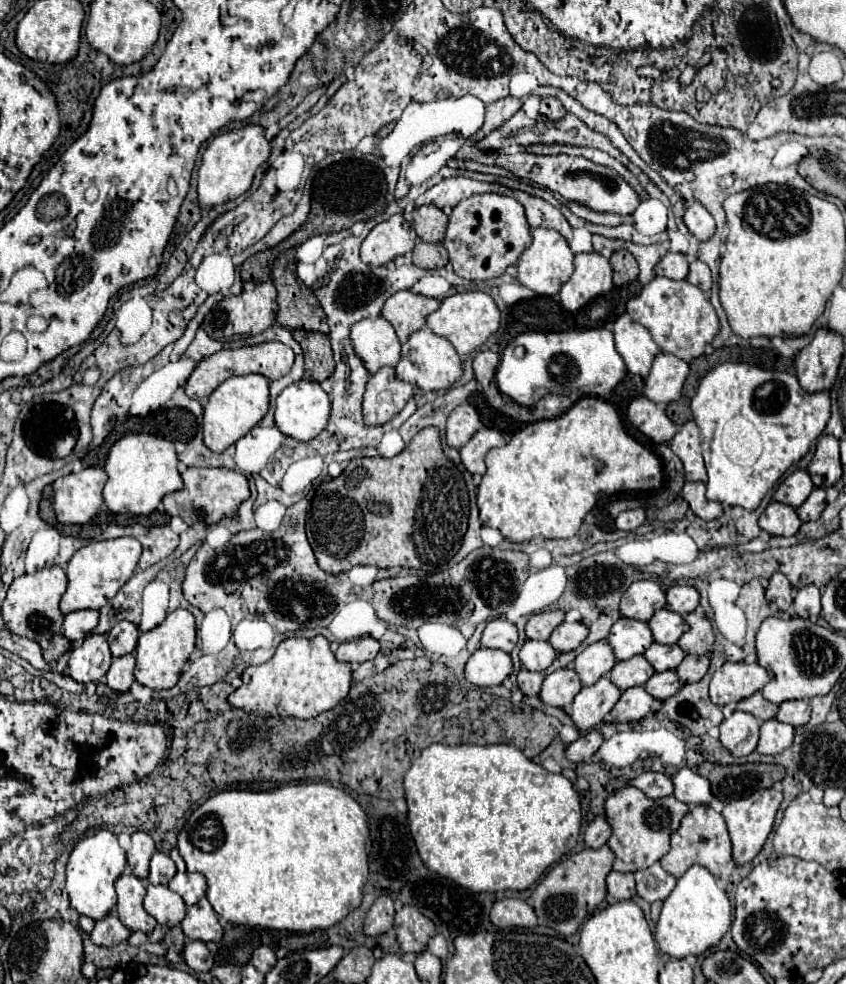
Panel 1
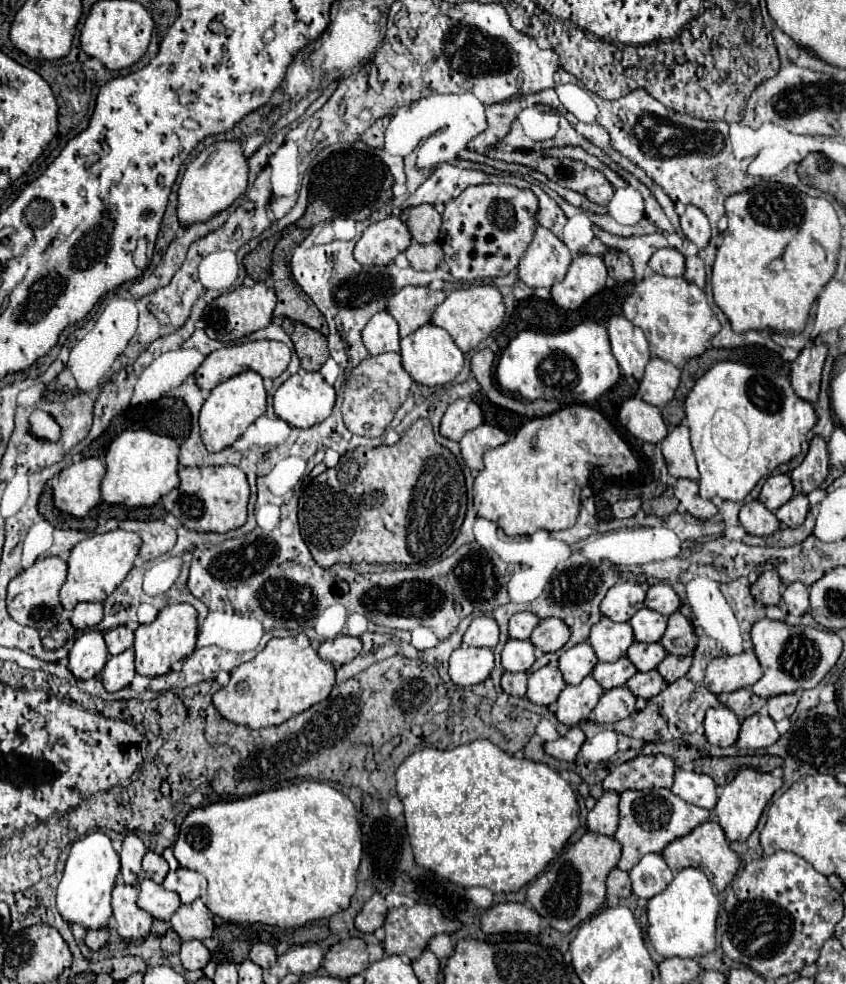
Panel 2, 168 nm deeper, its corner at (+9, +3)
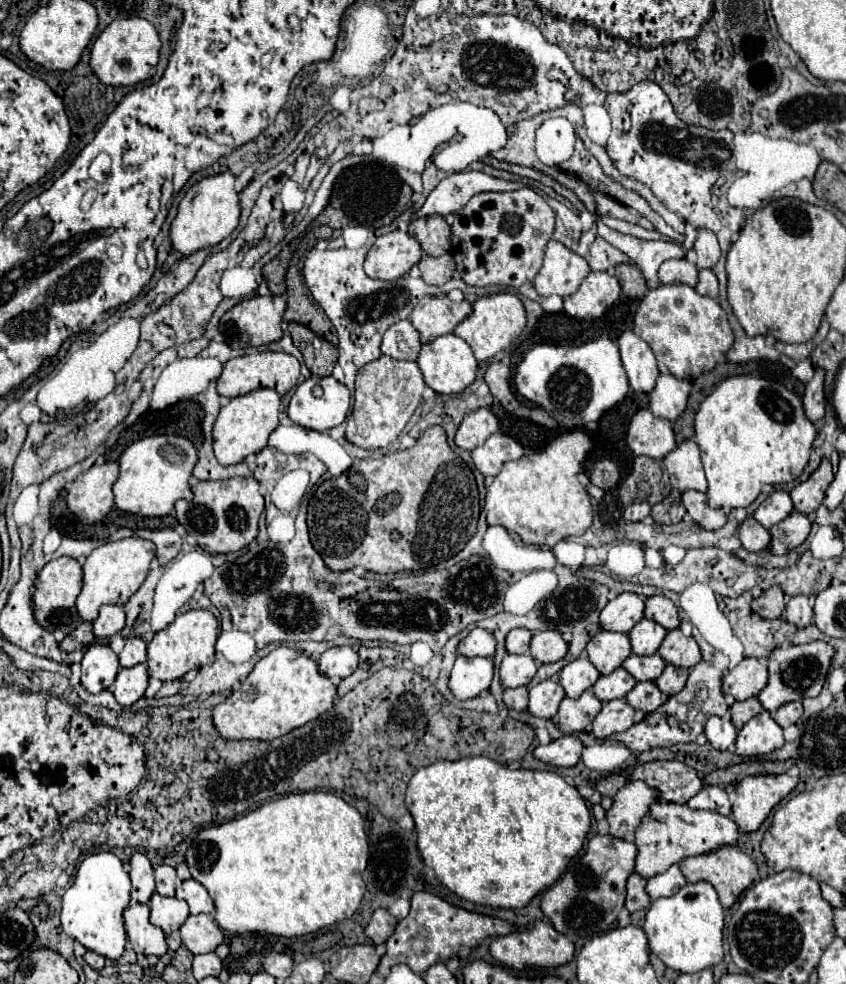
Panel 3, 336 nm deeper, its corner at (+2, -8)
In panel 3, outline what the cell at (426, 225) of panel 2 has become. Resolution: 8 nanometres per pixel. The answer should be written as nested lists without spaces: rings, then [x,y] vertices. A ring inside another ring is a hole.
[[[440,215],[414,219],[408,231],[420,243],[420,247],[432,257],[438,257],[450,251],[450,227]]]

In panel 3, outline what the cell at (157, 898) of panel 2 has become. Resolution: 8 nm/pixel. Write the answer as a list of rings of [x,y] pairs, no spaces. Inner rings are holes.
[[[158,893],[152,895],[150,903],[150,921],[160,927],[164,933],[172,933],[182,927],[188,919],[188,905],[176,897],[162,897]]]

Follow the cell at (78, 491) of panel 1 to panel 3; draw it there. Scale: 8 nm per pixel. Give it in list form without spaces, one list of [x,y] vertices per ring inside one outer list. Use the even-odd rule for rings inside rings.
[[[104,463],[94,465],[82,475],[76,477],[72,483],[66,503],[68,509],[82,521],[82,523],[96,523],[104,519],[114,505],[112,485],[118,479],[118,465]]]

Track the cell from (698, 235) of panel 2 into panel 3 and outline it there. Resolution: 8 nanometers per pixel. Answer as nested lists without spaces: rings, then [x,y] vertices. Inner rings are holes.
[[[698,229],[698,237],[694,243],[694,251],[698,255],[698,269],[710,269],[720,259],[718,239],[710,229]]]

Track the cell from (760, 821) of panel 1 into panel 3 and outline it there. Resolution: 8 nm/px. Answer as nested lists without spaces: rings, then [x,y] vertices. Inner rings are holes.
[[[752,775],[738,783],[732,817],[740,833],[760,829],[768,813],[798,785],[798,777],[782,775]]]

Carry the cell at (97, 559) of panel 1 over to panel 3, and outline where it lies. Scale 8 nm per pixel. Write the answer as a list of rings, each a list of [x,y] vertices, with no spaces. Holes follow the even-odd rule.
[[[138,537],[120,539],[114,543],[104,543],[96,547],[82,567],[84,579],[82,579],[82,591],[78,595],[76,607],[78,615],[84,621],[94,621],[98,617],[98,609],[102,605],[124,605],[142,585],[142,581],[148,575],[150,561],[154,559],[154,543]]]

